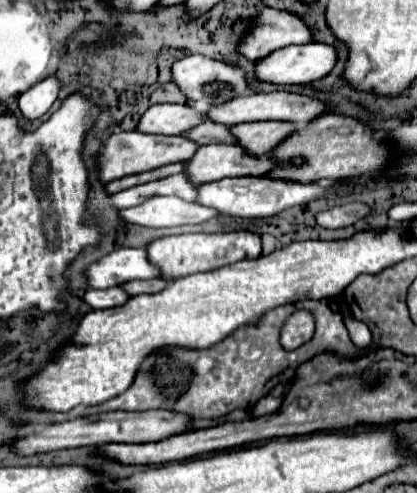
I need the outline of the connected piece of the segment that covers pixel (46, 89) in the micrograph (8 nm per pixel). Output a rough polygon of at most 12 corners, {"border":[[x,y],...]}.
{"border":[[45,78],[19,98],[29,122],[39,120],[59,94],[57,78]]}

